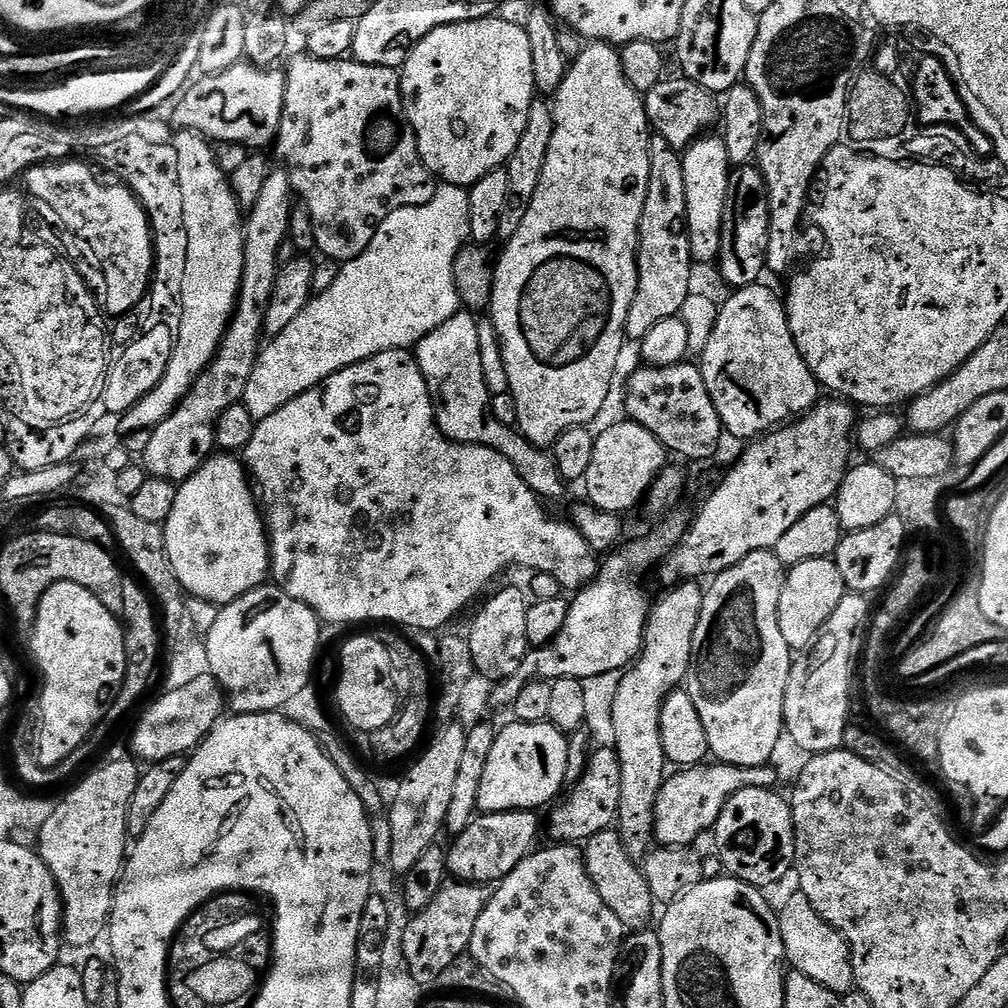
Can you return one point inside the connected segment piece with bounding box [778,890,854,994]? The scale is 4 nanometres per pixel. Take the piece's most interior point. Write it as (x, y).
(811, 946)

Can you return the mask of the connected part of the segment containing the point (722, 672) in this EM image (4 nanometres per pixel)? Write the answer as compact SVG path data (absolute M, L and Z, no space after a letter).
M769 550L766 552L755 552L746 558L742 558L742 562L730 566L730 570L711 577L709 584L712 585L707 585L704 601L702 602L702 614L698 618L698 626L694 630L692 667L686 681L686 691L689 698L694 702L694 706L698 709L698 718L702 718L702 726L706 730L706 738L708 739L709 753L721 764L733 764L739 768L765 767L771 761L768 759L775 754L776 747L780 744L780 736L782 740L785 735L784 699L786 698L788 682L794 675L794 667L792 668L794 649L788 645L786 638L782 638L782 626L778 626L778 602L782 598L782 586L784 585L785 575L786 565L777 558L775 551Z

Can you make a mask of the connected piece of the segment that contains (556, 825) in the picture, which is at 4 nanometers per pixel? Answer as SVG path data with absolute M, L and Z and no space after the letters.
M600 746L600 749L597 747L589 755L588 768L582 774L580 781L571 785L572 793L568 797L565 795L551 809L552 817L549 818L548 824L546 820L546 830L548 826L548 832L553 836L551 838L553 841L566 844L587 842L594 834L607 832L617 823L622 798L622 766L615 747L602 747L606 746Z

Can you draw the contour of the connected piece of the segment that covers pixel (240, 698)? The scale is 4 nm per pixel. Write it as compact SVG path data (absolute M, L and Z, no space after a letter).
M263 584L219 609L212 628L205 633L204 647L209 662L209 673L226 693L229 709L235 715L264 713L282 710L294 694L313 683L312 667L320 652L322 621L316 611L298 598L290 598L276 584Z

